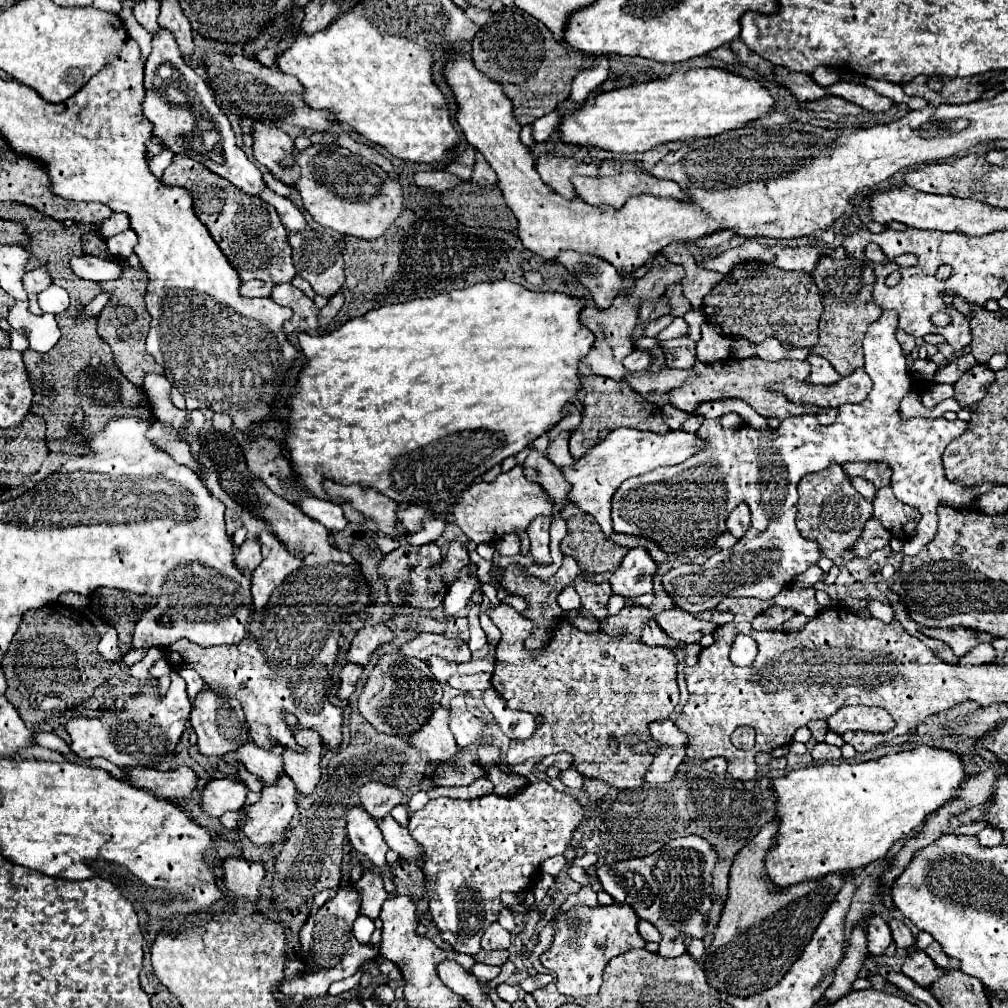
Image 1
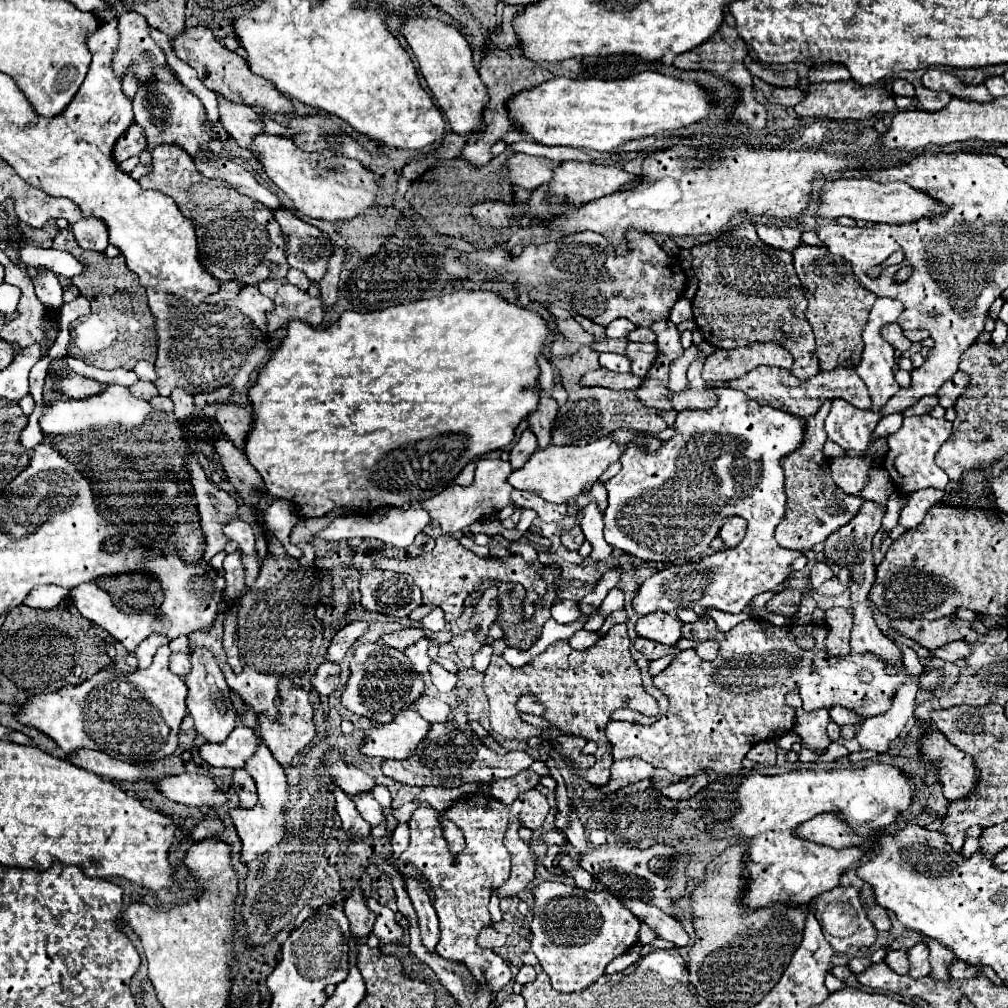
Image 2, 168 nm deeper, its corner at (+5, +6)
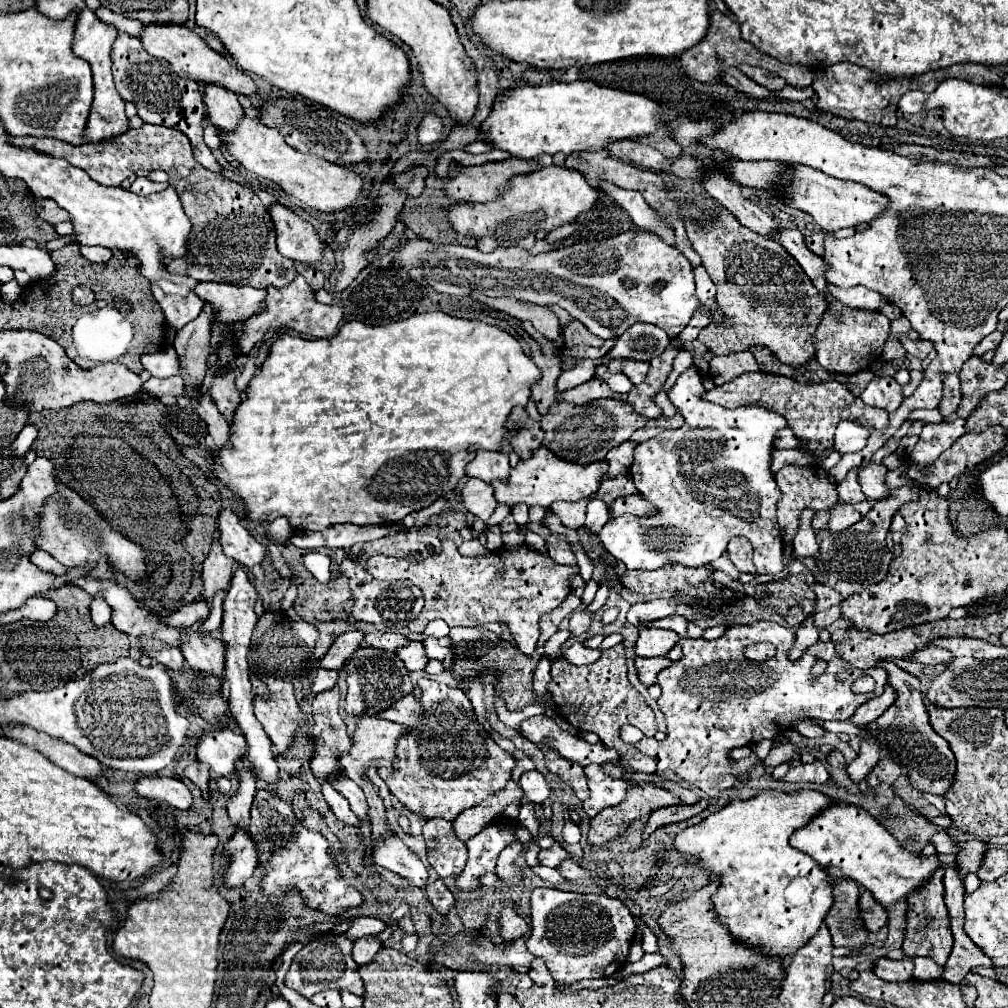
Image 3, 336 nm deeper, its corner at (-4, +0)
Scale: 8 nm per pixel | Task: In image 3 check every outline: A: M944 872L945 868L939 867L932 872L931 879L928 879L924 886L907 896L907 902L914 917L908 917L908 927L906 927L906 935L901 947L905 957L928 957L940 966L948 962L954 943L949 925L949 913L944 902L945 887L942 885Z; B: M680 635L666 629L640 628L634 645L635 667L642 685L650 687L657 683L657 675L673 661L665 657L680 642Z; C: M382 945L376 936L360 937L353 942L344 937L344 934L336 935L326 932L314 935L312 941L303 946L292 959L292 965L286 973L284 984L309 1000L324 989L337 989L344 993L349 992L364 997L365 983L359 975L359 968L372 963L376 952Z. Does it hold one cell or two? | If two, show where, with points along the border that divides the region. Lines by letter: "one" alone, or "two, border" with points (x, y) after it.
A: one
B: two, border (637, 656), (651, 656), (664, 656)
C: two, border (353, 942), (351, 957), (359, 967)

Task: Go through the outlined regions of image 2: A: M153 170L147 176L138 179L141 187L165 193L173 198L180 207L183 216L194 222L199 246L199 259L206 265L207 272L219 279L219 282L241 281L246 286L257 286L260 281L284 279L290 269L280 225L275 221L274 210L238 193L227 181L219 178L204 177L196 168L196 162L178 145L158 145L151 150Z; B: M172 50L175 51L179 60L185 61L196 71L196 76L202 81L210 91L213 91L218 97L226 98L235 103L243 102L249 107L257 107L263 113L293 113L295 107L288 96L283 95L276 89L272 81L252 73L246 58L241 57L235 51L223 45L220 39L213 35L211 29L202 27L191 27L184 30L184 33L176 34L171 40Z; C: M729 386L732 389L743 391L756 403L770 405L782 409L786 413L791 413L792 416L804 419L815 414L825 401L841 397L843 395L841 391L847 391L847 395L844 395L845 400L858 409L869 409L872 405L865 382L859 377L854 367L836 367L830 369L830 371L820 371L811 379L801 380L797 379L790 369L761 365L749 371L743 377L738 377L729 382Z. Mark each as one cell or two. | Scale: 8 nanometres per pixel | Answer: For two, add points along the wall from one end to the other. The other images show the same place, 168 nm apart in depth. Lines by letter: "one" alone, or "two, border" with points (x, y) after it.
A: one
B: one
C: one

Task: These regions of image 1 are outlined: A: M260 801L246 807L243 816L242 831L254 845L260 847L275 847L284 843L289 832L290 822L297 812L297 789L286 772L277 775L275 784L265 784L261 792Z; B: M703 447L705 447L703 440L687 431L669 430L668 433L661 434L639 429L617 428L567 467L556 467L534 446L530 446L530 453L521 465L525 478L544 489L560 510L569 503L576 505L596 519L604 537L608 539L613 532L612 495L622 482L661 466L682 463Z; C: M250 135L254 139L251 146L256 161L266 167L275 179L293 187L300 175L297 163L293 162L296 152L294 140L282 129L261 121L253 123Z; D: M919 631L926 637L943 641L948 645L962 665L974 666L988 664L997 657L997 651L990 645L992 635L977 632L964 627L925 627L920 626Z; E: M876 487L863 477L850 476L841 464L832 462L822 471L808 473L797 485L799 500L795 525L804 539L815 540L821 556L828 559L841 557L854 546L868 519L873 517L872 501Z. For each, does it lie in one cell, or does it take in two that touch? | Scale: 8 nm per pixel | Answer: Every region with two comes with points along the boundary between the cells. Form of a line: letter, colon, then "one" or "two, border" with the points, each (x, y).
A: one
B: two, border (560, 468), (559, 471), (568, 484), (568, 490), (564, 497), (569, 502)
C: one
D: two, border (989, 642), (980, 641), (960, 658)
E: two, border (847, 475), (848, 482), (870, 502)

